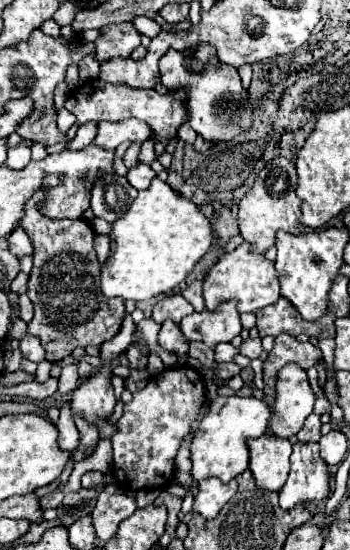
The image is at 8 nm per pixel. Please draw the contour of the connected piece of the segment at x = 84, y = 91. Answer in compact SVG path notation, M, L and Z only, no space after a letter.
M100 79L82 83L78 89L78 97L70 97L64 105L78 121L124 121L128 117L142 117L152 129L152 133L168 143L176 137L176 131L182 123L186 123L186 107L182 107L182 99L176 99L174 93L160 95L154 89L132 89L122 83L102 83Z

